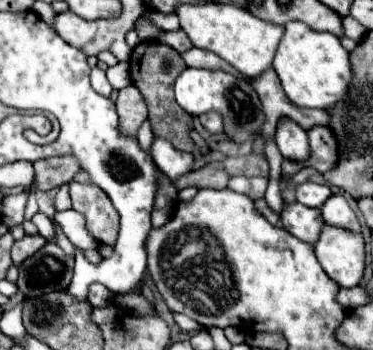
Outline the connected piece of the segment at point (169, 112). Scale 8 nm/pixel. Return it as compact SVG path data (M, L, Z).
M142 41L138 47L132 49L130 57L130 77L132 85L138 87L142 93L146 105L148 105L148 121L152 125L152 133L158 139L170 141L180 151L194 151L194 141L190 137L192 115L182 111L174 99L174 79L186 69L188 65L182 61L182 55L174 51L170 45L164 45L160 41Z

